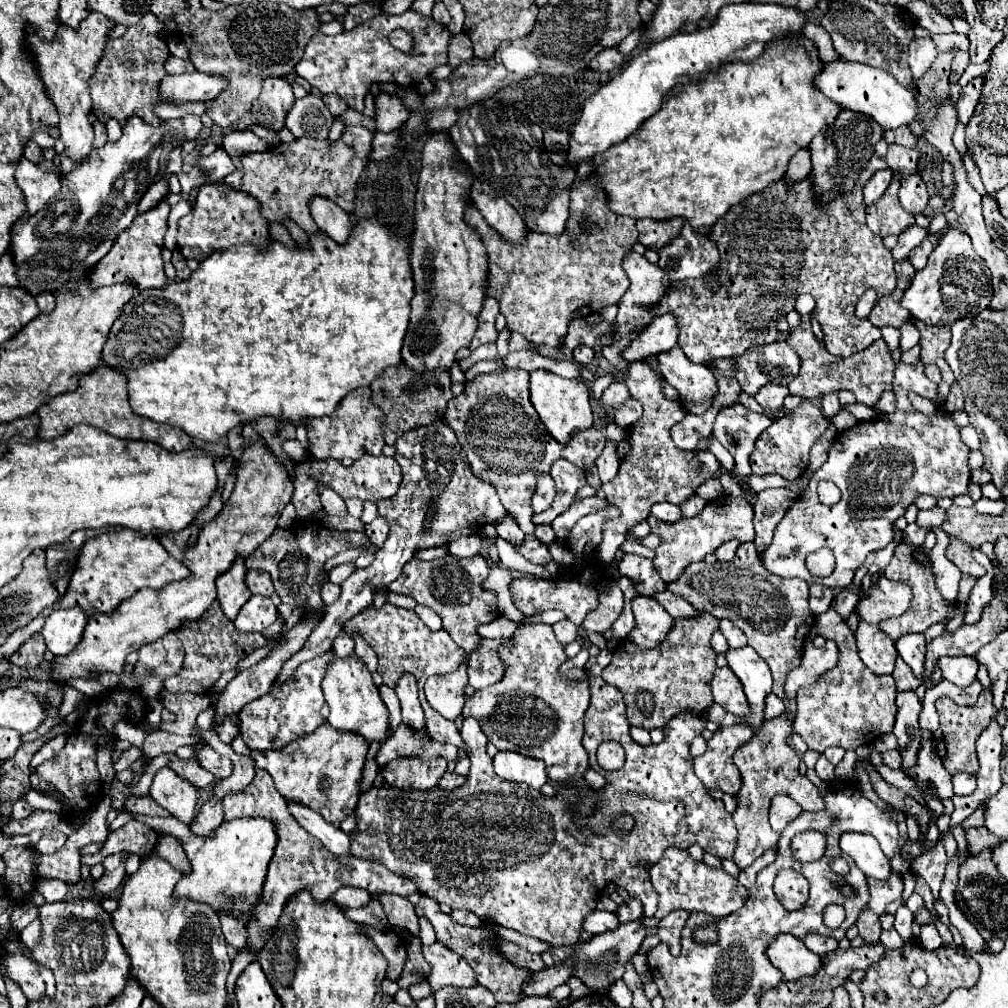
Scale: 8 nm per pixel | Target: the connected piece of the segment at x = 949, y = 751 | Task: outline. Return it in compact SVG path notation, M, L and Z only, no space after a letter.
M983 689L977 703L971 705L971 707L961 707L947 697L939 697L935 701L935 707L937 707L937 713L939 713L939 729L933 733L933 741L937 745L937 751L939 751L939 757L943 759L945 769L951 775L957 775L957 773L975 775L979 771L975 741L983 733L983 729L995 719L995 713L997 713L993 699L991 699L991 691Z

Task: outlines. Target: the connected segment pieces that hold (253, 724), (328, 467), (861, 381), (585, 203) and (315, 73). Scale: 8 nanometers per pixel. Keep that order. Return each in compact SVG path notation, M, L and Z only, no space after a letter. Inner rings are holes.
M333 651L323 653L319 659L303 663L301 667L297 667L291 681L283 683L283 687L273 687L267 695L263 695L263 699L255 699L255 703L247 703L247 707L241 709L241 737L249 749L267 751L285 747L299 735L311 733L323 723L323 717L319 713L325 703L321 693L321 679L327 663L331 663L331 653Z
M363 455L351 467L343 467L341 461L335 461L335 459L323 459L323 461L315 461L315 463L311 463L311 459L309 459L305 463L299 463L295 493L291 499L291 503L297 507L297 517L309 517L323 509L323 505L319 501L319 493L317 493L319 483L337 491L343 499L359 497L361 501L377 503L381 499L395 495L395 491L399 489L399 483L401 483L401 467L393 457L385 457L385 455L381 455L381 457Z
M799 295L795 309L801 313L801 323L797 327L793 327L787 337L787 343L801 357L801 371L789 385L791 395L799 395L803 399L817 399L817 397L831 393L831 391L849 389L855 393L859 403L873 407L883 391L891 391L893 369L895 369L895 361L891 359L891 349L887 347L887 343L883 339L879 339L871 347L867 347L851 357L833 357L831 353L825 351L825 345L821 341L817 341L811 331L809 319L811 319L813 307L815 307L815 299L811 295ZM805 309L807 309L807 315L805 315Z
M589 179L575 183L571 187L571 215L565 231L561 235L545 235L529 229L521 245L507 243L493 227L487 225L487 221L483 219L483 215L479 215L475 207L467 209L467 221L479 231L489 255L487 295L499 301L509 331L523 333L535 345L555 347L567 335L567 327L573 321L573 317L599 313L605 307L619 303L619 299L629 287L629 279L621 269L621 261L631 251L633 243L637 243L637 229L635 229L635 219L615 215L613 211L609 211L605 201L607 197L603 195L603 191L591 185Z
M405 11L403 15L377 15L375 19L367 19L367 23L361 23L355 31L343 31L335 37L317 33L305 47L305 55L301 57L301 61L295 65L295 73L305 79L311 87L319 89L323 95L325 93L339 93L339 97L343 97L347 101L347 105L359 113L363 113L365 109L365 95L369 93L371 83L401 83L401 85L415 85L419 83L423 77L431 75L433 69L437 65L445 65L447 63L447 47L449 47L449 39L451 33L447 31L445 25L437 23L431 17L419 15L415 11ZM395 29L405 29L409 33L413 33L415 37L415 49L413 55L405 55L397 49L391 47L389 43L389 33Z

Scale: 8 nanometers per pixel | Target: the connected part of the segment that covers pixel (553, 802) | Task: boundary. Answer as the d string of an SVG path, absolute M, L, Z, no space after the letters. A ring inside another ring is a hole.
M589 677L589 685L591 705L585 713L583 745L589 753L589 765L607 779L607 785L595 793L595 807L591 815L585 817L583 825L575 823L571 811L581 799L575 787L563 785L557 789L557 795L547 797L525 783L499 779L493 771L493 759L487 755L487 737L483 735L479 723L475 719L463 719L459 735L469 747L471 759L467 781L451 791L439 787L427 791L371 787L359 797L355 809L357 827L349 833L351 855L383 863L389 871L411 879L421 893L431 895L439 903L445 903L453 909L469 909L483 923L495 923L513 929L521 935L541 939L553 947L571 947L579 941L583 917L589 913L589 907L595 907L595 899L609 881L617 883L631 897L643 903L643 917L653 917L659 897L655 895L655 889L649 881L649 871L643 869L643 865L653 865L667 847L687 849L691 845L701 845L703 851L719 859L731 859L737 845L737 827L731 815L725 811L723 801L713 799L693 773L689 743L705 731L707 721L703 717L689 715L687 711L677 713L665 725L665 739L659 745L643 747L629 739L629 723L619 689L611 687L601 677ZM603 741L617 741L625 747L627 761L623 769L605 771L599 767L595 753ZM617 813L629 813L635 817L635 829L631 833L611 829L611 821Z

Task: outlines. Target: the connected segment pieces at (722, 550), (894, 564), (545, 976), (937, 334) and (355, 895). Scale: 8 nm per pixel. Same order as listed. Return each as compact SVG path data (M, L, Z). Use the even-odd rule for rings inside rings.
M739 541L725 543L723 547L719 547L719 549L715 551L715 557L717 557L719 561L731 561L733 555L735 555L735 551L737 551L737 547L739 547Z
M901 543L895 549L895 555L893 555L889 567L885 569L885 577L895 579L895 581L907 579L911 583L911 587L913 587L913 601L911 601L909 611L905 615L901 615L901 617L885 619L883 623L879 623L881 630L887 633L891 639L897 639L899 635L905 635L905 633L923 633L929 625L933 625L937 621L953 619L955 605L947 605L947 601L941 599L941 593L937 591L935 581L933 581L931 563L927 561L927 553L923 553L923 549L913 549L913 547L907 547L905 543Z
M567 961L561 967L543 969L531 977L531 981L523 983L521 995L525 997L545 997L549 991L553 991L557 985L563 985L571 977L571 967L567 967Z
M915 323L915 325L921 331L921 341L919 341L919 345L921 345L921 361L925 365L935 363L941 369L943 381L953 385L955 383L953 371L949 369L947 361L943 359L943 353L949 347L949 339L951 339L949 327L927 327L925 323Z
M341 887L333 895L333 901L343 907L365 907L369 903L369 899L371 899L371 895L359 887Z

